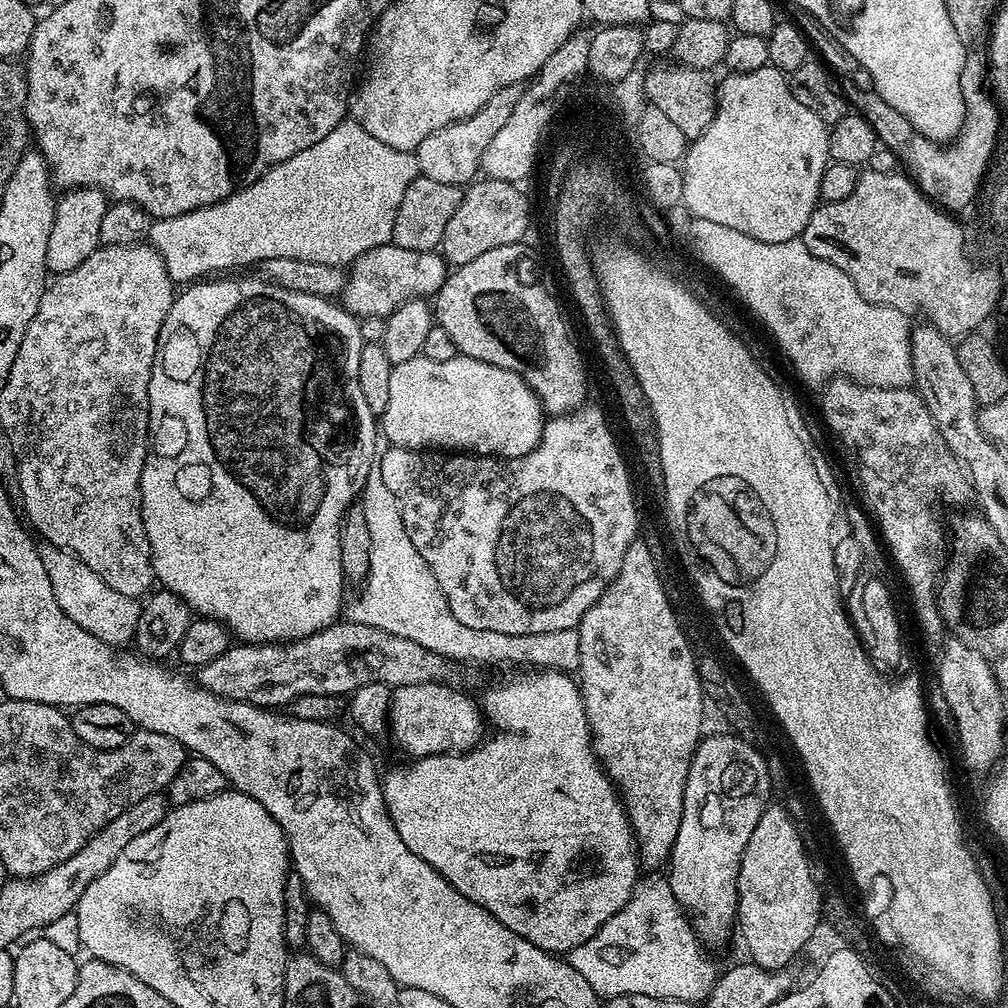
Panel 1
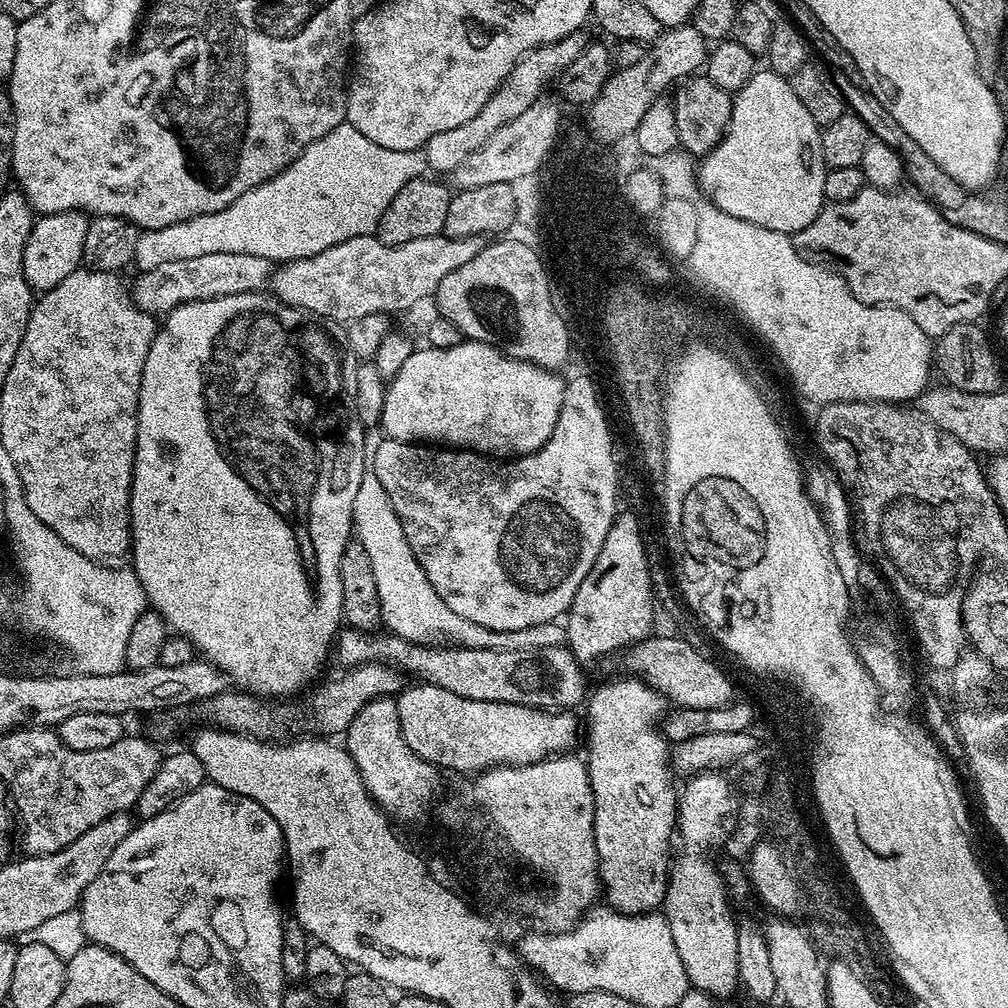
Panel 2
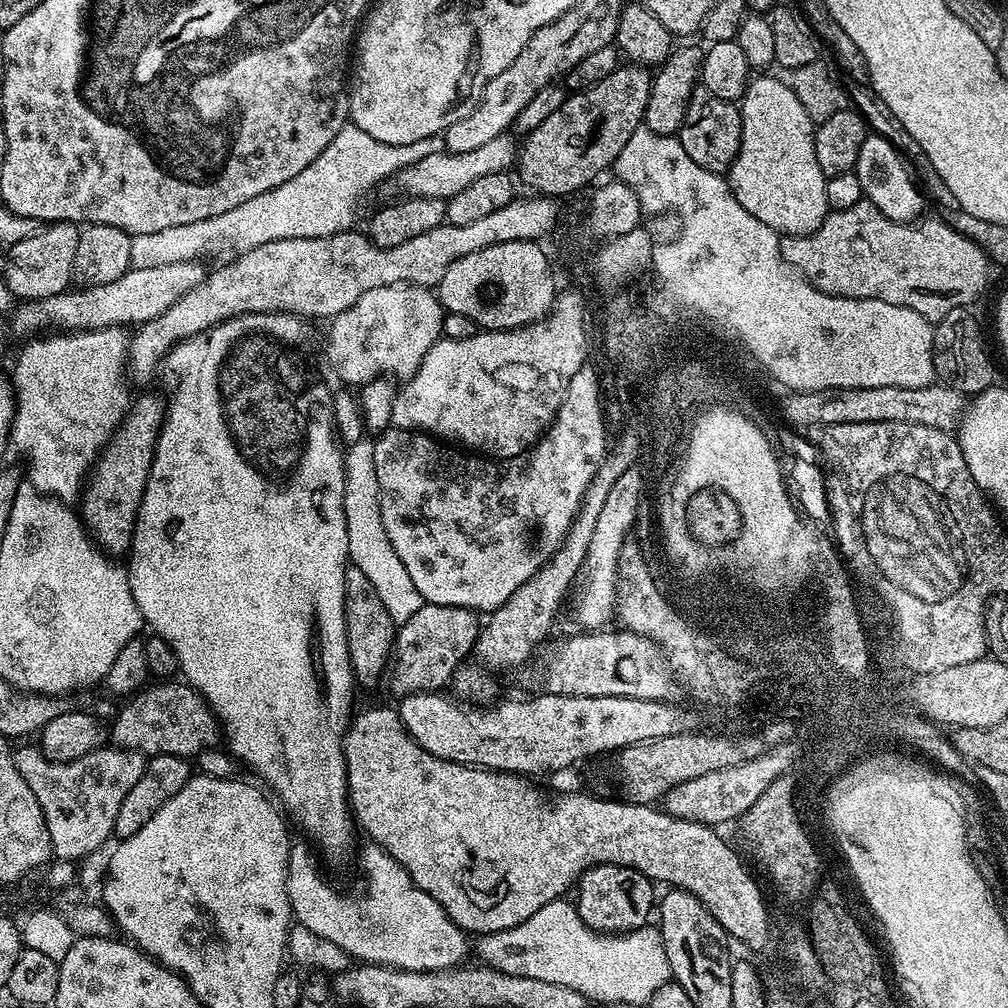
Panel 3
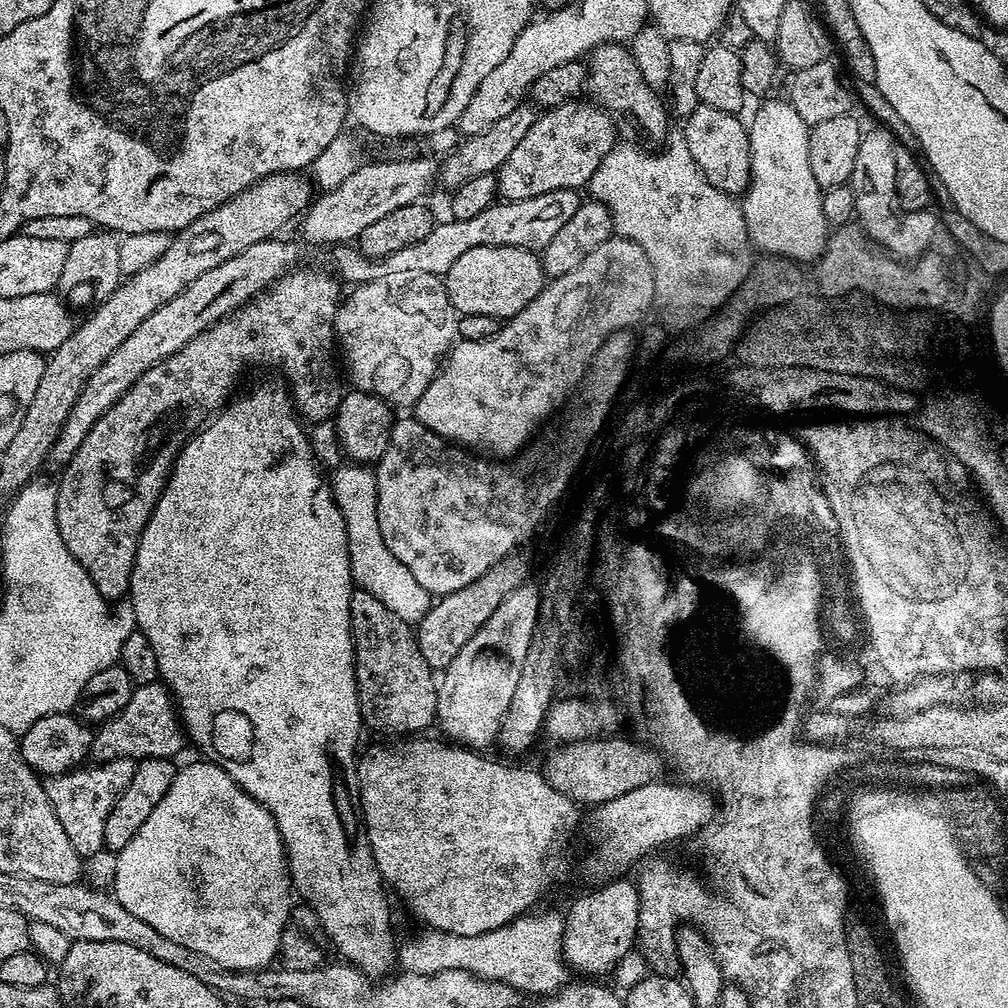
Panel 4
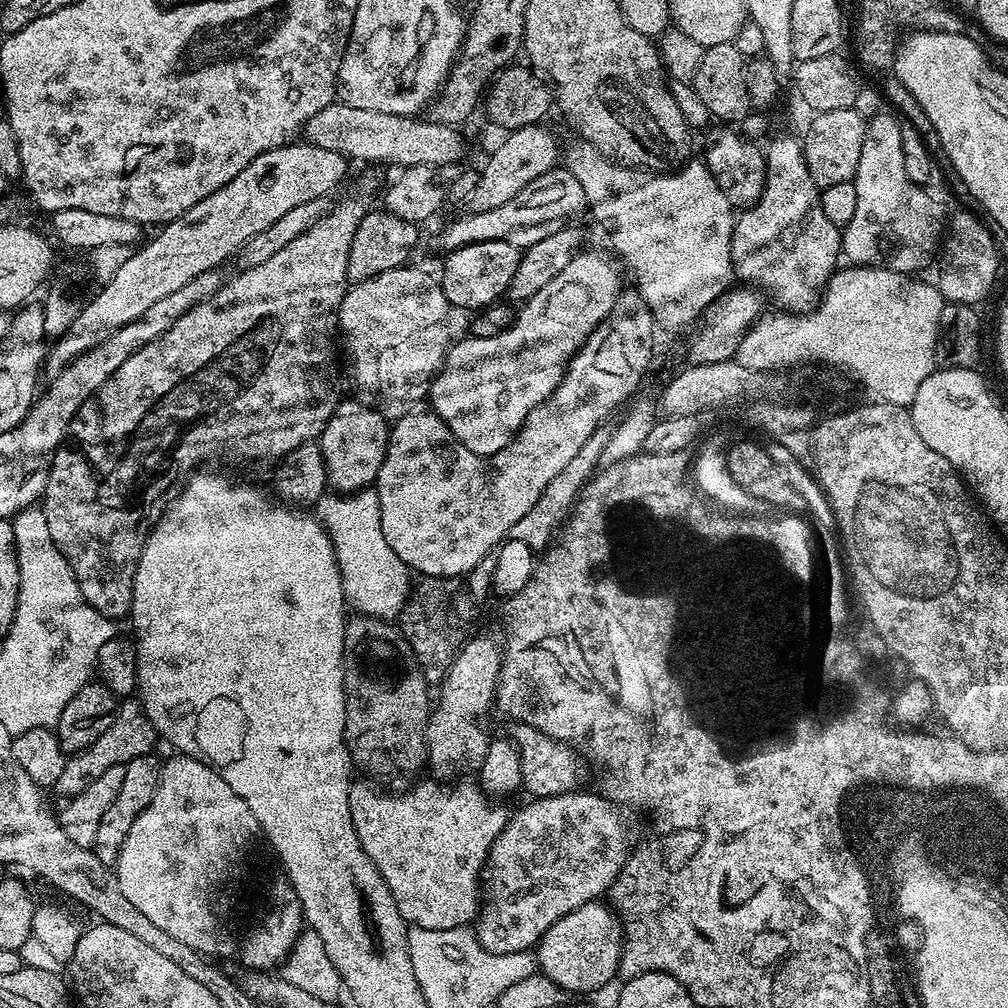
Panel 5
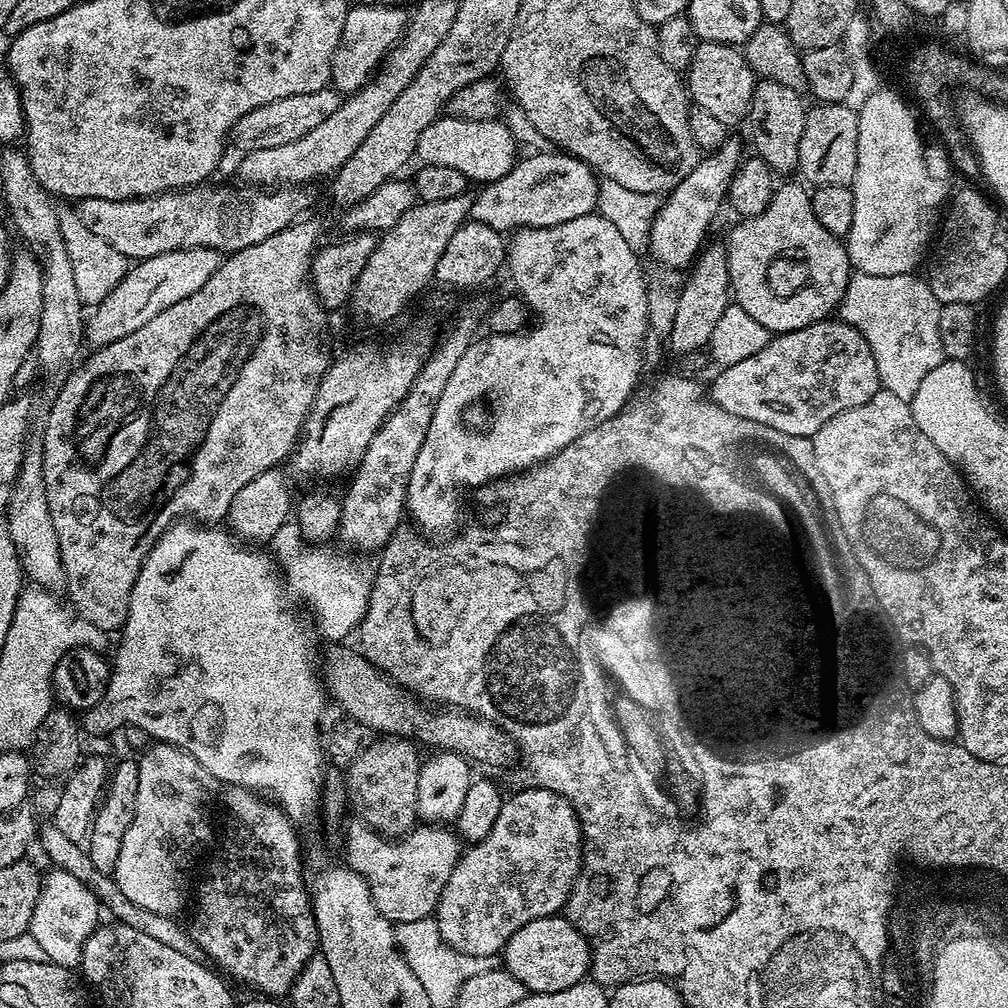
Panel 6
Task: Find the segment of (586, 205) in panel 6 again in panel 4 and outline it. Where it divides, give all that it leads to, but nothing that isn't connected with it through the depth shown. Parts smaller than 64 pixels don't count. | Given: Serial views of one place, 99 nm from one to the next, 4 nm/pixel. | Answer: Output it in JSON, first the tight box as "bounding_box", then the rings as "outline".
{"bounding_box":[331,188,582,286],"outline":[[[574,188],[550,190],[537,197],[522,198],[521,201],[504,200],[494,203],[474,218],[448,218],[445,219],[445,224],[444,221],[437,223],[430,234],[422,238],[422,242],[414,242],[414,246],[406,246],[381,260],[371,260],[356,246],[336,246],[331,249],[332,256],[336,259],[334,272],[348,286],[374,282],[374,278],[382,278],[386,274],[402,274],[405,270],[443,277],[450,266],[454,266],[454,262],[458,262],[458,258],[462,258],[466,250],[474,250],[474,246],[518,246],[541,250],[578,210],[582,203],[582,196],[579,195],[581,193]]]}

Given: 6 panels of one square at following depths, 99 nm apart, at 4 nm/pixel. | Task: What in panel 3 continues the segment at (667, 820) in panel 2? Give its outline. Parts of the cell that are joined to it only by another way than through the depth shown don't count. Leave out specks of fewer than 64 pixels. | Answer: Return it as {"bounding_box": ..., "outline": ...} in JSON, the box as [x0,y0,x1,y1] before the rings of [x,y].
{"bounding_box":[575,864,658,934],"outline":[[[595,864],[581,874],[578,881],[580,900],[575,901],[584,925],[601,934],[632,932],[645,927],[653,919],[654,905],[658,900],[653,881],[635,872],[633,868],[623,868],[620,864]]]}

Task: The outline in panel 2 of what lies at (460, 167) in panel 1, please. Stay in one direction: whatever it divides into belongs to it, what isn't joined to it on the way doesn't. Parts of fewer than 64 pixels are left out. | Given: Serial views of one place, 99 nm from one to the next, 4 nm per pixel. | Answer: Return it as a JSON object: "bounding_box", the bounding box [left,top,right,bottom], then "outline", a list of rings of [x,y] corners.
{"bounding_box":[422,31,586,173],"outline":[[[583,31],[571,32],[558,42],[544,44],[541,48],[526,52],[514,70],[510,70],[507,78],[500,83],[498,90],[490,94],[486,106],[482,106],[482,110],[470,118],[470,122],[462,122],[462,126],[454,126],[454,130],[442,130],[442,134],[434,134],[434,138],[425,142],[422,151],[426,154],[429,169],[433,173],[455,173],[456,168],[462,166],[462,162],[466,162],[466,158],[470,158],[470,154],[474,154],[474,150],[478,150],[478,146],[490,138],[490,134],[494,134],[494,130],[506,126],[506,122],[514,122],[514,118],[518,118],[525,110],[530,110],[532,103],[545,95],[544,87],[551,80],[553,83],[566,70],[566,66],[570,66],[570,62],[582,54],[586,43],[584,35]]]}

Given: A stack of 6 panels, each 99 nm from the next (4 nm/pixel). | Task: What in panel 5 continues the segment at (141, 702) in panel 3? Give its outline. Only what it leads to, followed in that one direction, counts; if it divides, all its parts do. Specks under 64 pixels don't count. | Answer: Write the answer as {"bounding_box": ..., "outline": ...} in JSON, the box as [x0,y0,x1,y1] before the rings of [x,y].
{"bounding_box":[54,698,158,798],"outline":[[[128,698],[123,701],[122,707],[113,715],[110,726],[90,742],[81,752],[73,752],[68,756],[66,766],[62,766],[62,778],[54,785],[54,792],[63,798],[77,796],[94,782],[94,778],[106,774],[110,766],[128,764],[134,758],[149,755],[153,751],[152,747],[158,741],[158,733],[154,725],[148,721],[144,709],[140,706],[139,699]]]}

